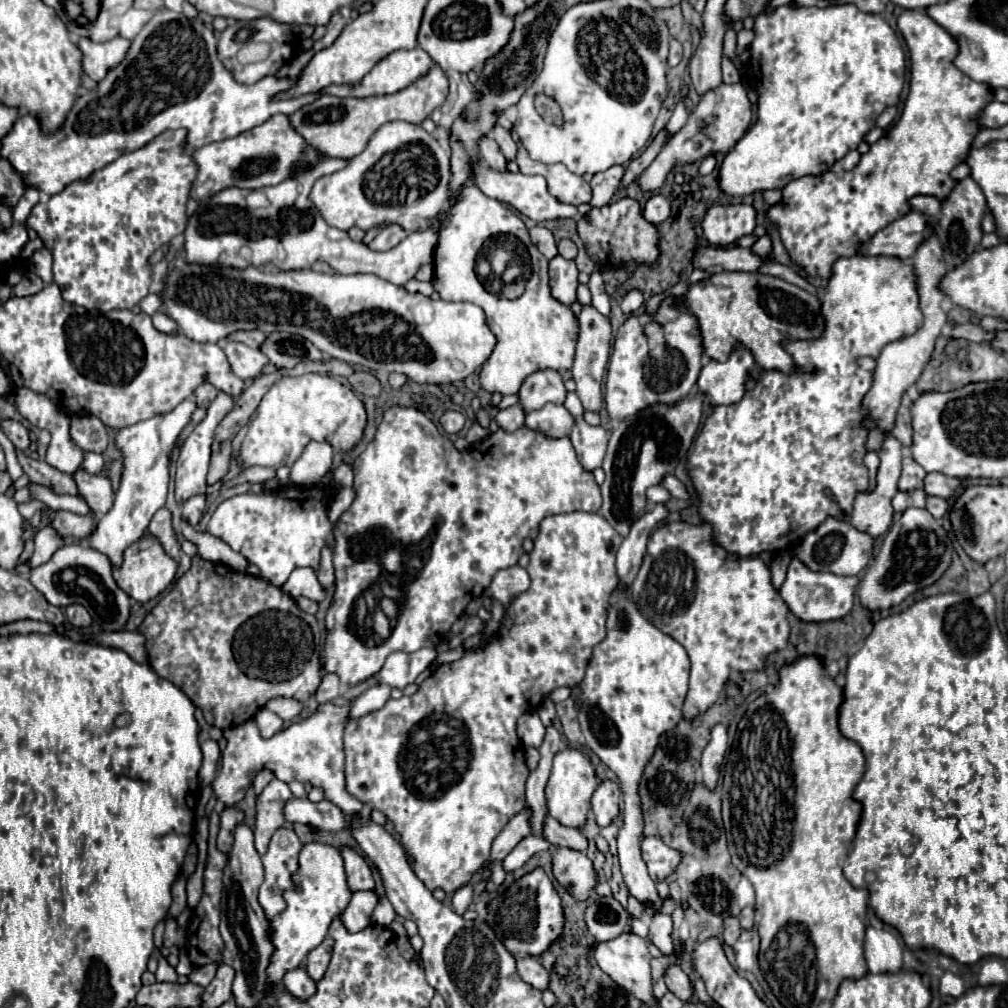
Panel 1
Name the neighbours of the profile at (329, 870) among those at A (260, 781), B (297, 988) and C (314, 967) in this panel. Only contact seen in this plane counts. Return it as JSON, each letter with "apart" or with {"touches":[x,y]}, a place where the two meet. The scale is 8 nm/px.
{"A":"apart","B":{"touches":[288,971]},"C":{"touches":[313,948]}}

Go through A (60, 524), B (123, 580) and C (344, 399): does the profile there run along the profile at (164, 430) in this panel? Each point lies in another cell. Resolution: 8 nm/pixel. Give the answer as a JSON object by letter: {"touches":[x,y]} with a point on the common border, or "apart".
{"A":{"touches":[92,530]},"B":{"touches":[127,548]},"C":"apart"}

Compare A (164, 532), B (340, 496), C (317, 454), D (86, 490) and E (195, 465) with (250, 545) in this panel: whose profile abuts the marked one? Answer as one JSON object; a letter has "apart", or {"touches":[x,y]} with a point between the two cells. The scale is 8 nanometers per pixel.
{"A":"apart","B":{"touches":[327,509]},"C":{"touches":[304,488]},"D":"apart","E":"apart"}

